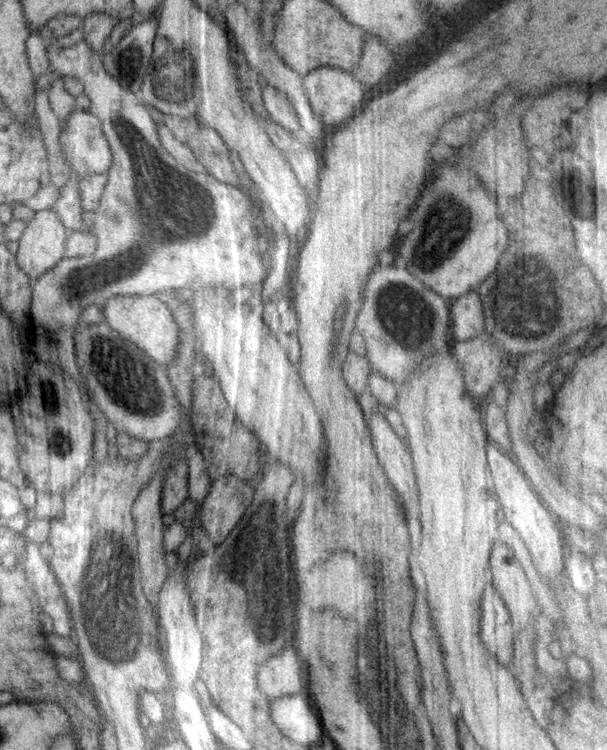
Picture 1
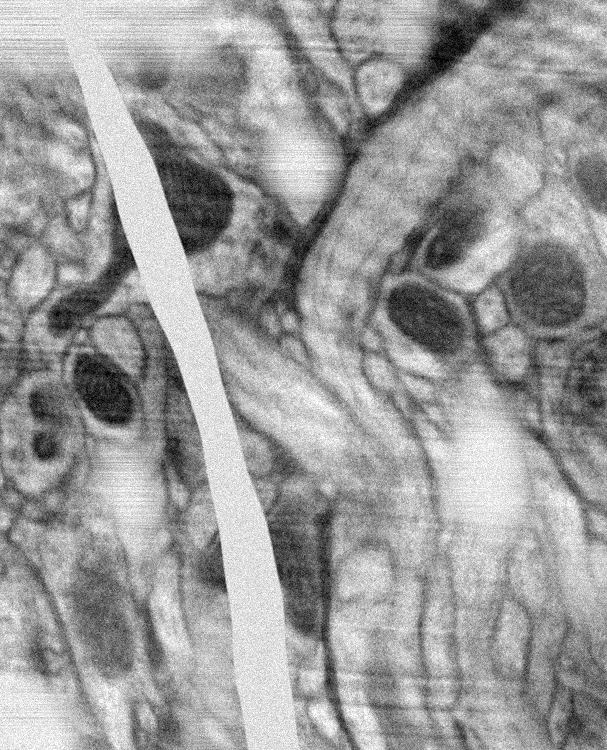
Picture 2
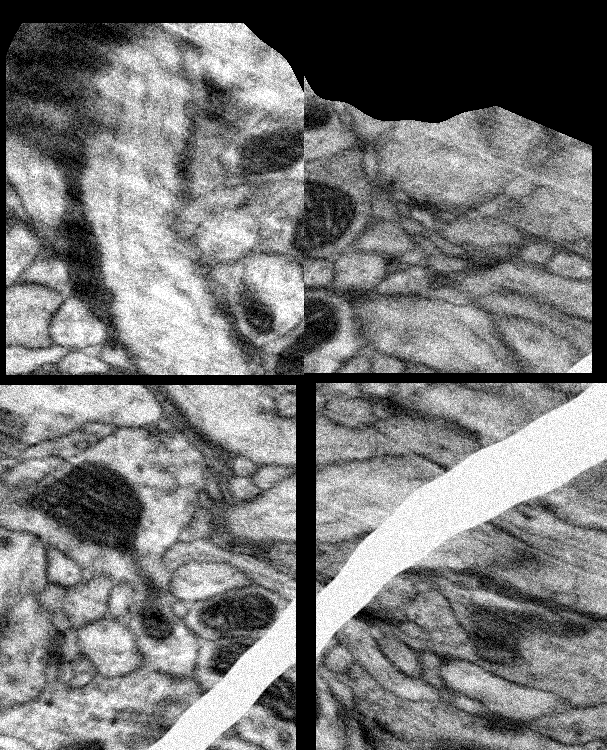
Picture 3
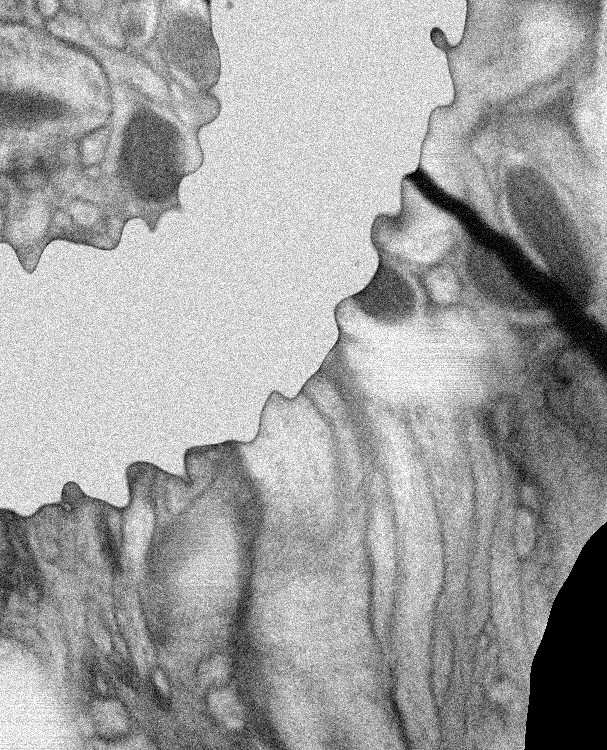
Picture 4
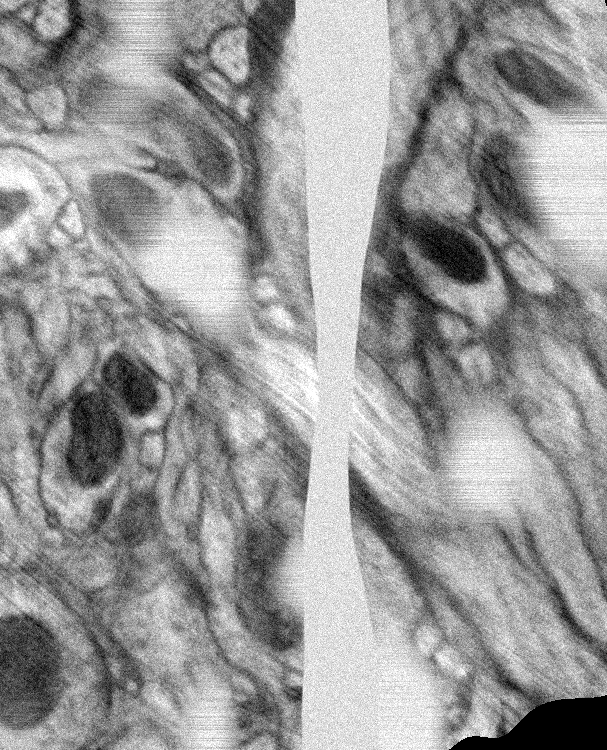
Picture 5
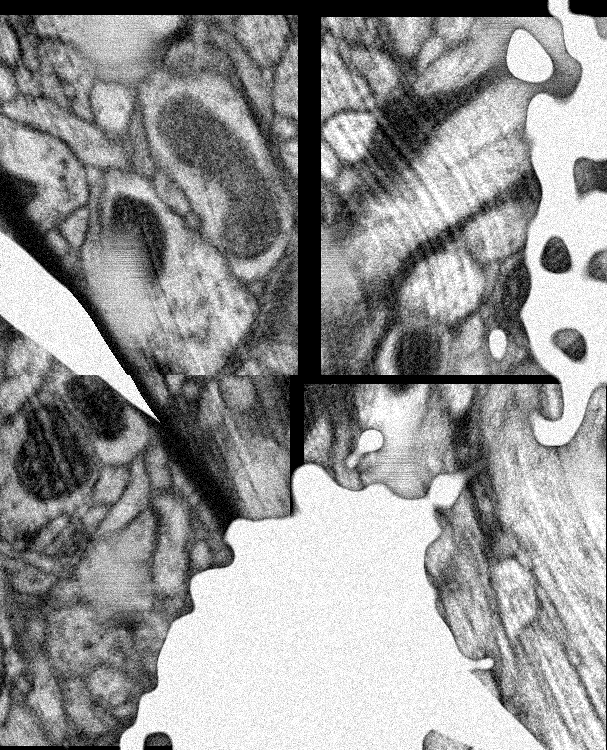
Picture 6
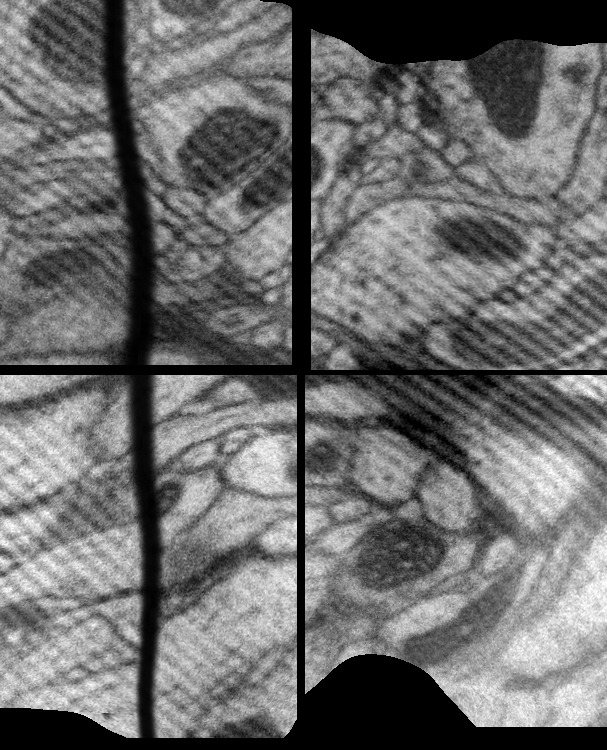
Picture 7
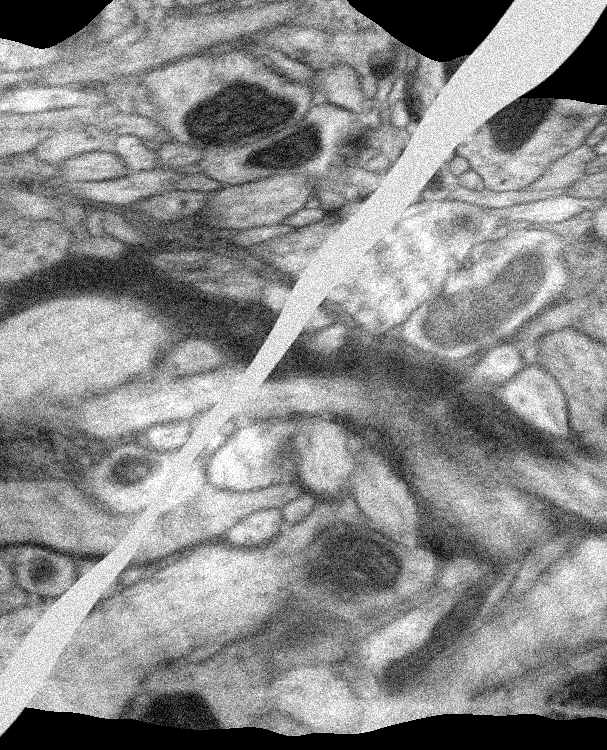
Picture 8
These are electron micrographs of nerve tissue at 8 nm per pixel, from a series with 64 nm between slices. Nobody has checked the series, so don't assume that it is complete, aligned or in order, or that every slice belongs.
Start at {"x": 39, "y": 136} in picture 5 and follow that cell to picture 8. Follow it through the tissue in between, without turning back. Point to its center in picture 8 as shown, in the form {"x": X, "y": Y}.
{"x": 564, "y": 170}

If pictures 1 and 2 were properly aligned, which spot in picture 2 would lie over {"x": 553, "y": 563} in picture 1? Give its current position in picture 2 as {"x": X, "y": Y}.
{"x": 579, "y": 558}

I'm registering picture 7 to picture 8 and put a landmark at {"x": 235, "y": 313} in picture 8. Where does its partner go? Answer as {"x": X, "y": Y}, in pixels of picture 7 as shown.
{"x": 261, "y": 356}

